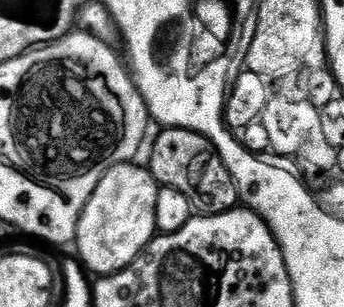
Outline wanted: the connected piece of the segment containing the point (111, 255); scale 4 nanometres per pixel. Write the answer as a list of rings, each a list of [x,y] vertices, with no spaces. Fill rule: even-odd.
[[[144,164],[116,165],[99,179],[99,187],[81,212],[75,248],[80,264],[93,275],[126,269],[148,247],[157,233],[155,203],[159,184]]]

